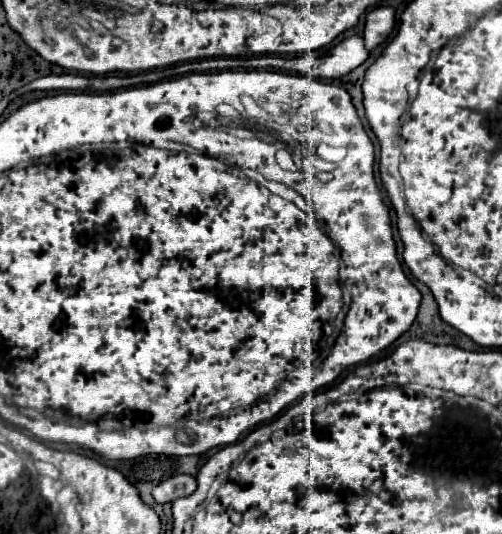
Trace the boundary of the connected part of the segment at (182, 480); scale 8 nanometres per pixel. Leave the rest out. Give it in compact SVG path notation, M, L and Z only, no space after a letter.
M174 475L168 481L154 487L152 495L156 503L170 503L194 493L194 489L196 489L196 479L192 475Z

